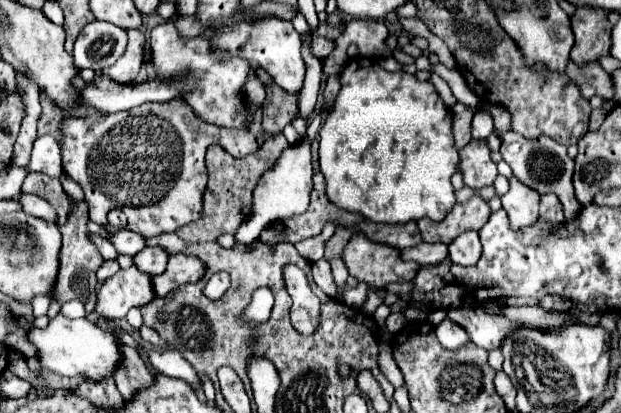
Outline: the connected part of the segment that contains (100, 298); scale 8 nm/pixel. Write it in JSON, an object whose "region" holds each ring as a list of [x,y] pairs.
{"region":[[[134,265],[130,269],[120,269],[116,275],[106,279],[96,293],[96,313],[106,319],[122,319],[132,307],[142,307],[154,299],[154,289],[150,287],[152,279],[142,275]]]}

